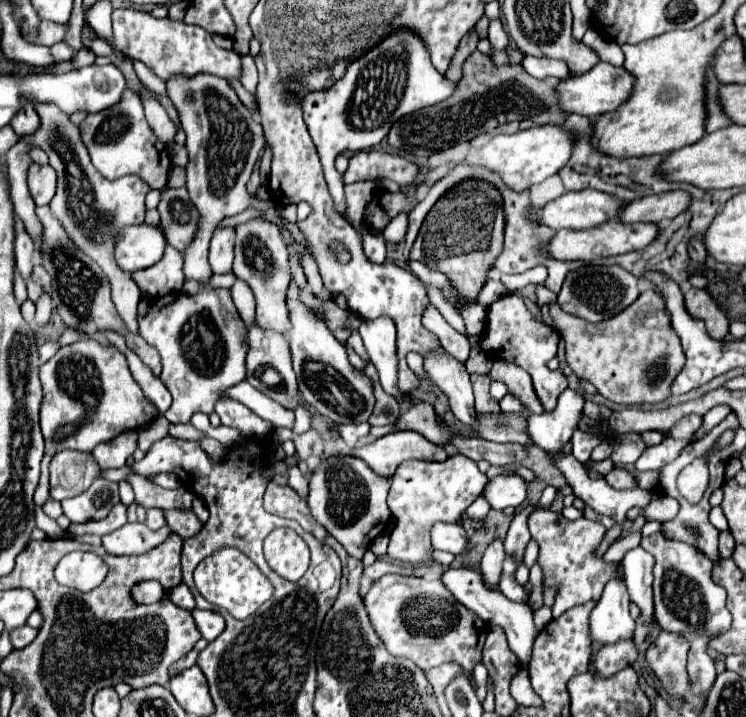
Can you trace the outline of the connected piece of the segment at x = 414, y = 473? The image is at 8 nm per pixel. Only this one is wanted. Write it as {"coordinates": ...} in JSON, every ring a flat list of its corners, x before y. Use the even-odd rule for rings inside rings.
{"coordinates":[[451,455,447,461,443,462,413,461,413,459,403,461,399,465,399,469,395,471,395,475,391,477,391,491,389,491,387,498,391,514,397,519,397,525,391,531,391,541,389,541,387,555,391,559,403,561,403,563,427,563,427,561,433,561,431,559,433,545,431,545,431,535,429,535,431,527,435,523,439,523,439,521,443,521,443,523,459,523,465,509,481,495,485,485,487,485,485,473,479,471,475,461,471,461,469,457,463,457,463,455]]}

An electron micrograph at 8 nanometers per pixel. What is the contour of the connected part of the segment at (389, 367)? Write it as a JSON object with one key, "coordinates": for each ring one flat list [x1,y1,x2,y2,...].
{"coordinates":[[385,319,375,321,363,321,359,327,359,333,363,337,363,343,367,347,367,353,377,367,381,387,385,393,395,397,399,403,409,403,407,395,399,391,397,387,397,343,395,343,395,323]]}

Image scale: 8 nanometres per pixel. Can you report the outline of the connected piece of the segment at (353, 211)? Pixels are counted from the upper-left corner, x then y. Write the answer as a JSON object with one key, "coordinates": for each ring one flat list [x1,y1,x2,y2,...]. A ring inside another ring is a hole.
{"coordinates":[[371,181,345,185,345,203,347,203,345,217,353,227,359,227,359,221,363,221,363,209,373,193,375,193,375,183]]}

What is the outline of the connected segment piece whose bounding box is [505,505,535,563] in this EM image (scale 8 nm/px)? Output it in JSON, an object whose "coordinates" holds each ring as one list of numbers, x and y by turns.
{"coordinates":[[525,505,519,513,515,513,515,517,511,521,511,527,507,531,507,537,505,537,505,553,515,555,517,563,523,559,525,545,531,539,529,527,527,527,527,519,529,519,529,515,531,515,533,509,535,509,533,505]]}

